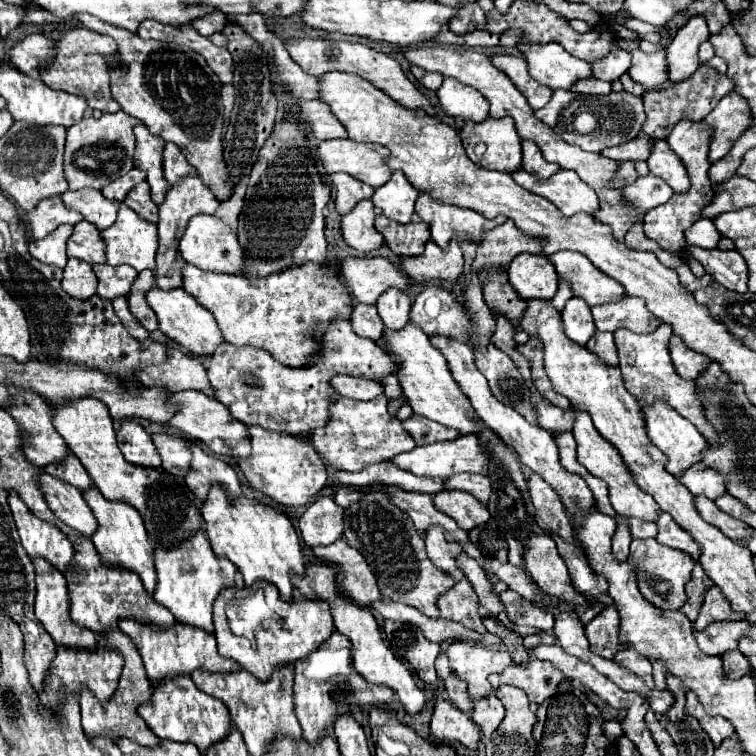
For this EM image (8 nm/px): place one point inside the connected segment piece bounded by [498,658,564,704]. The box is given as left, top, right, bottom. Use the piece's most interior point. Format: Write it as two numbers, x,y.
540,681

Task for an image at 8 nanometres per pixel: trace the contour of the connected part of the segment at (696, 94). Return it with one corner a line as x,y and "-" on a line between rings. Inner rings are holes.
708,64
700,66
688,80
684,80
680,84
672,84
662,90
648,90
642,96
644,110
648,116
644,122
642,134
648,134
658,140
666,140
668,134
672,132
674,124
678,124
678,120
692,120
692,122
704,120
704,116
708,116
708,112
712,112
712,108
716,108
716,104
724,98
724,94
728,94
732,90
734,90
732,80
726,74
718,74

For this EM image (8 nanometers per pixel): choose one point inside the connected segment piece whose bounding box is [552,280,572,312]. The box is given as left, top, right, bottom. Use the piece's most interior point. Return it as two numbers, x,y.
564,293

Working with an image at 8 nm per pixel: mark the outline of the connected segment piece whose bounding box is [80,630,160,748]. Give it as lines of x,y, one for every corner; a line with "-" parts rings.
120,630
112,632
112,646
118,648
118,650
122,652
122,656
124,656
124,668
122,668
122,674
120,674
118,688
116,688
116,692
112,694
112,698
110,698
108,702
96,700
96,696
92,696
92,692
88,692
88,690
82,690
82,692
80,692
82,728
84,728
86,736
90,736
90,738
108,734
112,740
118,740
118,738
126,736
126,738
130,738
130,740
136,742
136,744
154,748
154,746
158,746
160,740
156,740
156,736
152,736
152,730
144,724
144,720
140,718
140,714
136,712
136,708
138,708
142,702
150,700
150,696
152,696
150,684
148,684
148,676
146,676
146,672
144,672
140,654
136,652
136,646
132,644
132,640
128,640
128,636
124,636
124,632
120,632

